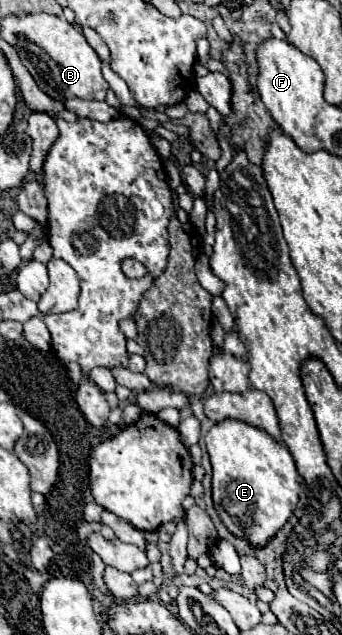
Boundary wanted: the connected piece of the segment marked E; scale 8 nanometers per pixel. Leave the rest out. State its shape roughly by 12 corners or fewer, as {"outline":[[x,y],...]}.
{"outline":[[235,419],[205,447],[229,533],[265,547],[299,503],[289,449]]}

